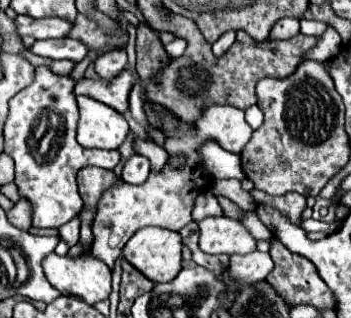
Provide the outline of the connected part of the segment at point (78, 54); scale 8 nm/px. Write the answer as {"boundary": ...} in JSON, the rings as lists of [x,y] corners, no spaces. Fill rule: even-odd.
{"boundary":[[[45,39],[35,41],[31,47],[35,55],[49,57],[49,59],[69,59],[73,63],[81,63],[81,59],[87,55],[87,47],[77,39]]]}

